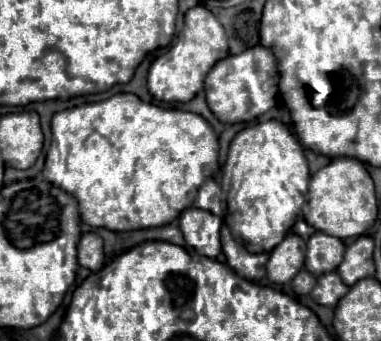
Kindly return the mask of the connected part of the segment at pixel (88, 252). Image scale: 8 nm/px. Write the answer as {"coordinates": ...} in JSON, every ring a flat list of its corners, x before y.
{"coordinates":[[96,232,82,234,82,238,78,242,78,262,80,262,80,266,84,266,92,272,102,270,106,258,104,258,104,250,102,250,102,238]]}

